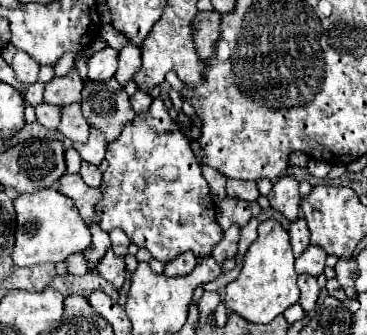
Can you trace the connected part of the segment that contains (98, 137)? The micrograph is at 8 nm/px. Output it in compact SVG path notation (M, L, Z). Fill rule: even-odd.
M90 127L90 139L86 143L74 143L74 149L80 153L84 161L90 161L92 165L100 165L106 151L106 137L100 129Z

